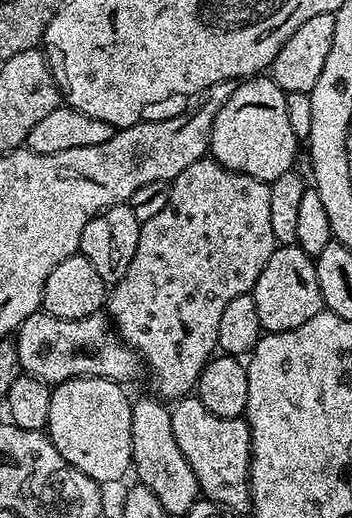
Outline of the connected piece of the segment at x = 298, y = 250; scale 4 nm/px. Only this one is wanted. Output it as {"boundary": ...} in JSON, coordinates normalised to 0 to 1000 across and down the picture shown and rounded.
{"boundary":[[[838,471],[787,473],[756,517],[733,533],[713,562],[722,587],[733,595],[733,618],[753,639],[832,637],[912,604],[920,573],[903,548],[903,525],[889,492]]]}

